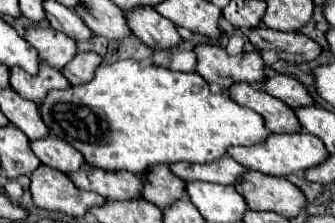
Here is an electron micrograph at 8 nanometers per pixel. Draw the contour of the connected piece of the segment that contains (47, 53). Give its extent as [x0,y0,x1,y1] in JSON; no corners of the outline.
[22,26,76,70]

